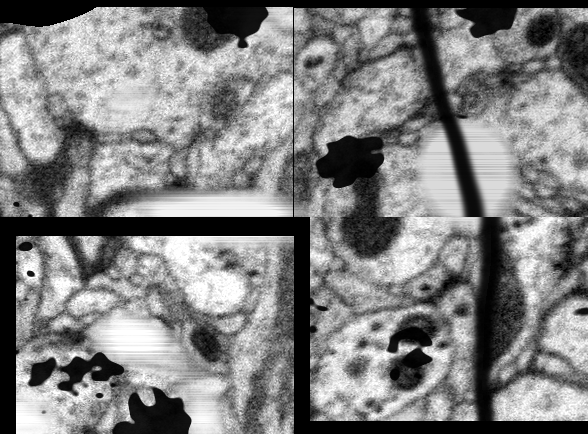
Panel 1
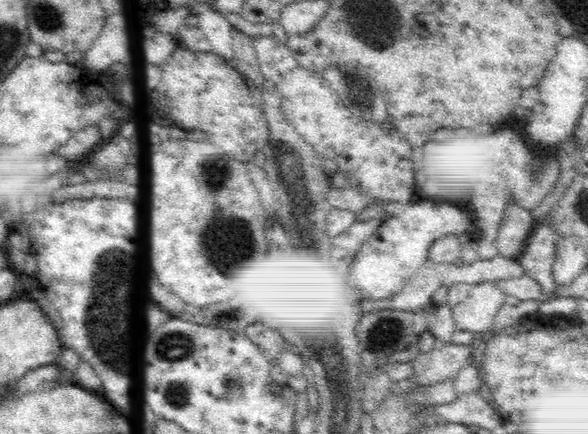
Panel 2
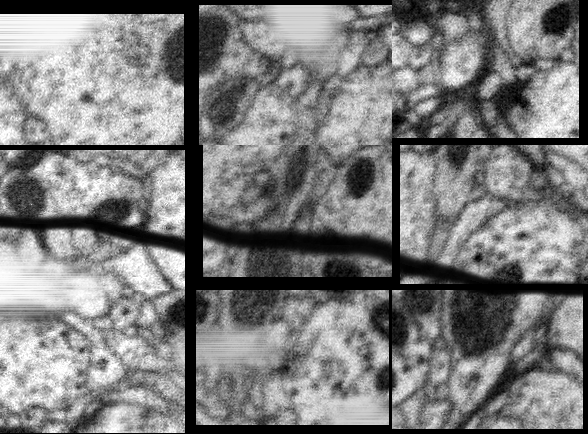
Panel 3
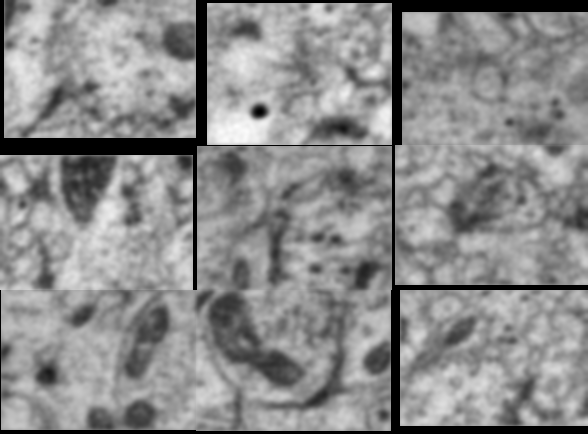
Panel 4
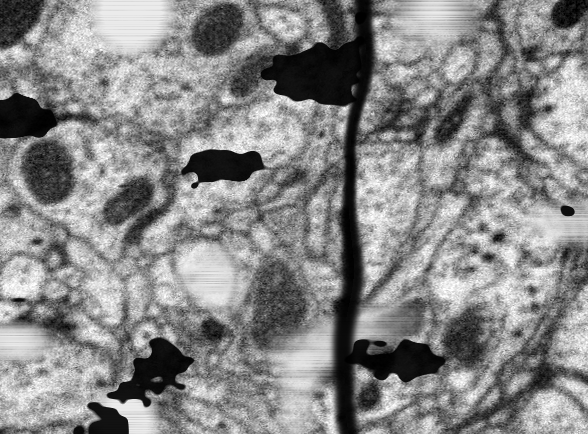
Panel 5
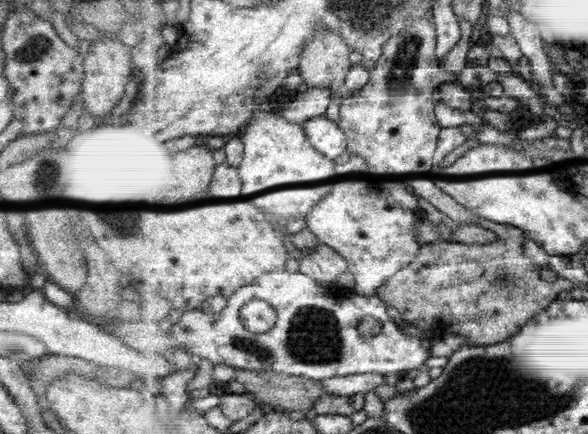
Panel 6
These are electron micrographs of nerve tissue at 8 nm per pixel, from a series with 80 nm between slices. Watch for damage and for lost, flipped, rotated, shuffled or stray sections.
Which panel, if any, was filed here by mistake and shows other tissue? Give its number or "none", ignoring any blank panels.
6

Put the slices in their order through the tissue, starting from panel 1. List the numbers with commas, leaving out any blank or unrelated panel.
1, 2, 3, 5, 4

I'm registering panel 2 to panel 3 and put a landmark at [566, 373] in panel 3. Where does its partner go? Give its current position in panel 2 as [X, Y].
[34, 391]

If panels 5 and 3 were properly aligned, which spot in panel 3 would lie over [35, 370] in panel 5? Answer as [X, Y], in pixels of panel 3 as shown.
[17, 356]

